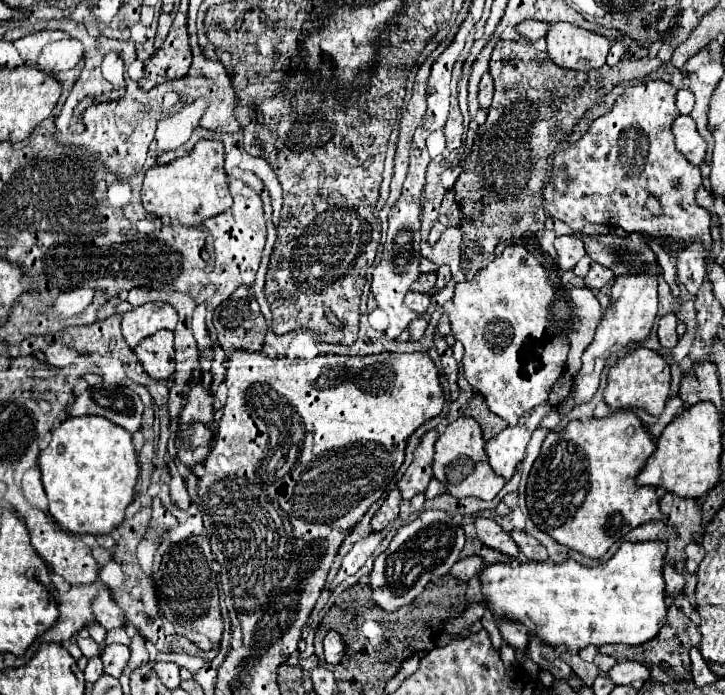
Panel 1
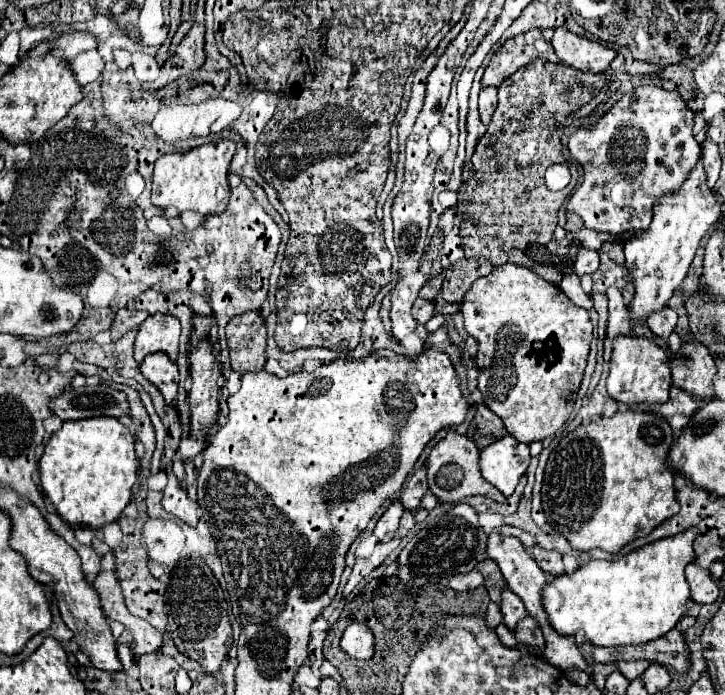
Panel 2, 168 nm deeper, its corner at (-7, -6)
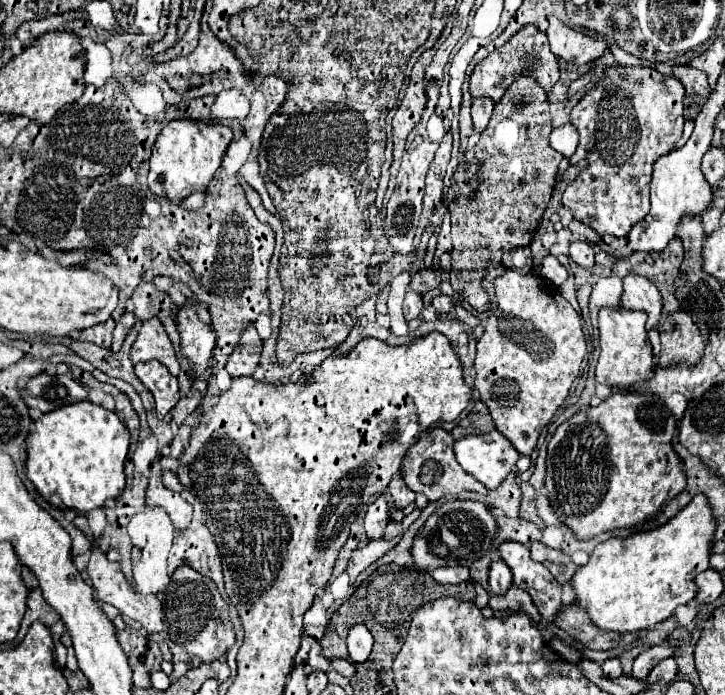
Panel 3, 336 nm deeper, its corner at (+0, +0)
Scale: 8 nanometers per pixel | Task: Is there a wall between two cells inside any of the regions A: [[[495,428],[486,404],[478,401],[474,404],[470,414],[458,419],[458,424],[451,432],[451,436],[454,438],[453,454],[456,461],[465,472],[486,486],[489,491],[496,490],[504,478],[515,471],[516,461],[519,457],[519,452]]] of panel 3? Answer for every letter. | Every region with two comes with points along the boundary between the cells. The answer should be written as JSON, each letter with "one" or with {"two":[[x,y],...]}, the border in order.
{"A":{"two":[[495,429],[487,433],[469,434],[454,439]]}}

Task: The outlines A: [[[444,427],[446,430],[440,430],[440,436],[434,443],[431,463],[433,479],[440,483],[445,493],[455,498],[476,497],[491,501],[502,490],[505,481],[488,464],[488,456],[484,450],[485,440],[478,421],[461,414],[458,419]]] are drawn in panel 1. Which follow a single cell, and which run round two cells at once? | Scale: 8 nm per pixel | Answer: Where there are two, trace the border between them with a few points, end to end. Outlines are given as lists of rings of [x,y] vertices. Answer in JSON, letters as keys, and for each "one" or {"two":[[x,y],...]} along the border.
{"A":"one"}

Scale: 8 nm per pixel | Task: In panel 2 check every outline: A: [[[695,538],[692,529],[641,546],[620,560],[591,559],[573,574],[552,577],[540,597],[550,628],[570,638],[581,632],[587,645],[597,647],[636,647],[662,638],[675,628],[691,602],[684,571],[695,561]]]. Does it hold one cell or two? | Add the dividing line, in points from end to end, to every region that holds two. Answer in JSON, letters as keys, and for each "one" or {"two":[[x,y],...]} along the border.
{"A":"one"}

